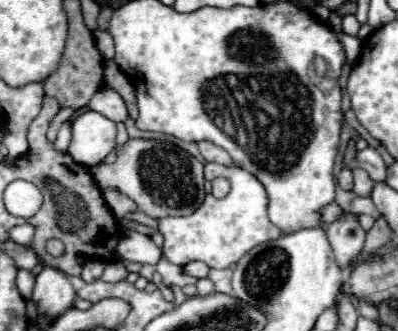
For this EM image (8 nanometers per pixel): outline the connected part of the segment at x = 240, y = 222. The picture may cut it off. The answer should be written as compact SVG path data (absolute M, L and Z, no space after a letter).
M212 162L205 164L204 175L208 181L220 176L227 177L231 181L229 195L223 199L215 199L211 193L207 193L203 205L193 215L159 219L157 229L147 227L147 225L131 225L133 231L139 231L149 237L159 231L165 237L163 257L167 261L171 261L179 267L185 267L191 261L203 261L205 265L209 265L213 269L227 269L233 263L237 263L253 247L285 235L279 227L273 227L273 223L269 221L267 193L255 175L251 175L249 171L239 169L239 167L225 167Z

